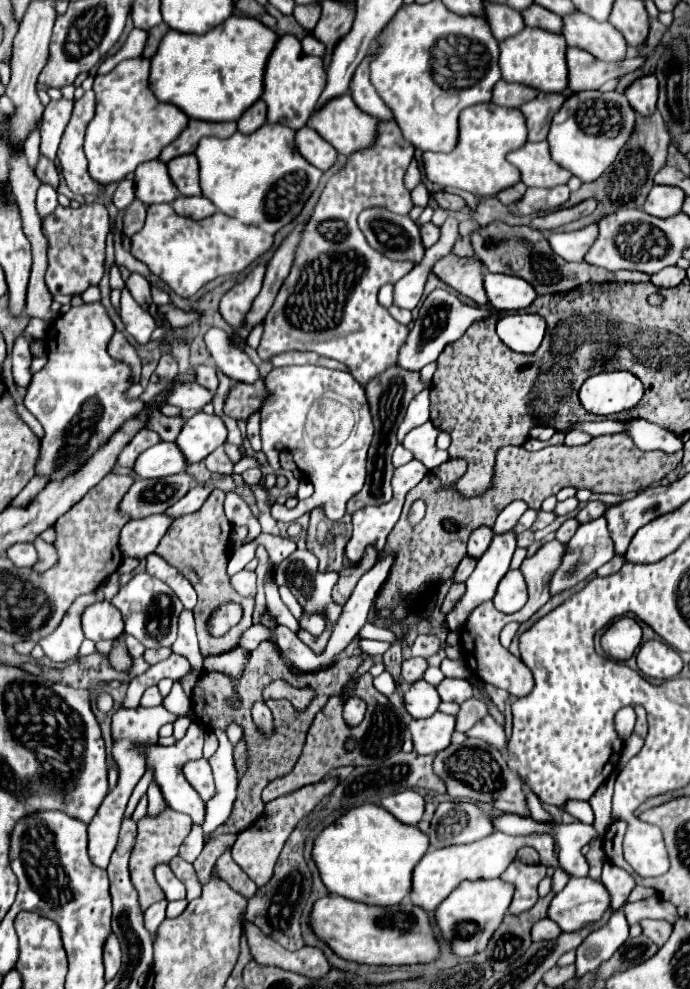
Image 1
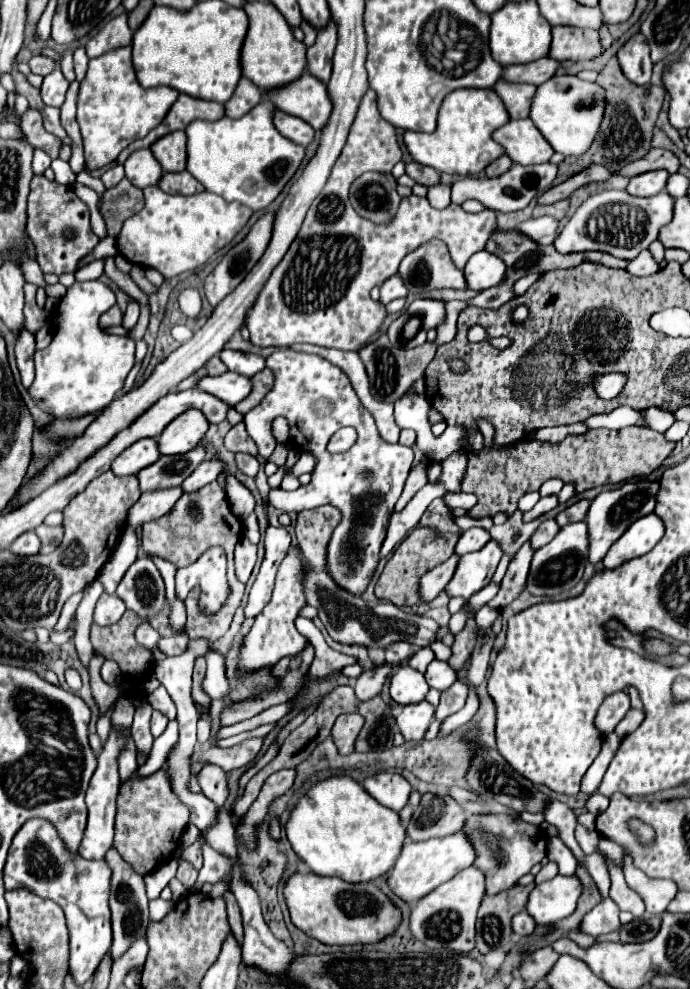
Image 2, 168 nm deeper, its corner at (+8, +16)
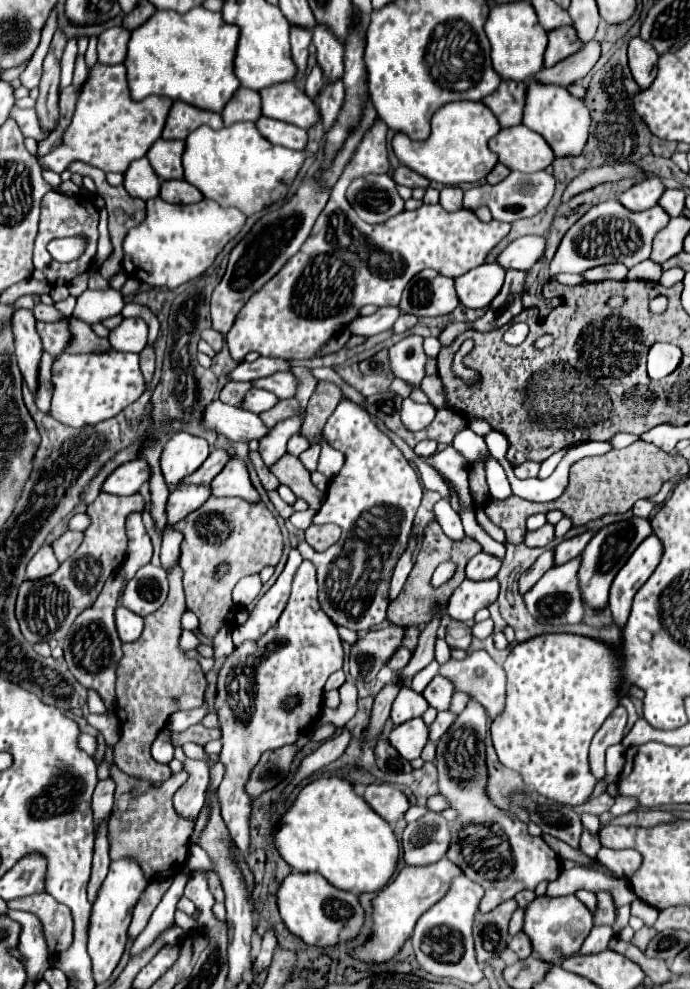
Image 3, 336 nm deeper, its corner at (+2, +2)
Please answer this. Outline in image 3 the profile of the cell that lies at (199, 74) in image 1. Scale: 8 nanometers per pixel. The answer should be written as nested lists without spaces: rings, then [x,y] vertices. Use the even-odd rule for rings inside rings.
[[[202,6],[186,14],[156,10],[154,18],[130,32],[124,66],[132,100],[144,100],[146,96],[158,94],[190,102],[190,106],[202,110],[220,112],[234,96],[234,90],[240,88],[234,74],[238,34],[236,26],[222,22],[218,12],[210,12]]]

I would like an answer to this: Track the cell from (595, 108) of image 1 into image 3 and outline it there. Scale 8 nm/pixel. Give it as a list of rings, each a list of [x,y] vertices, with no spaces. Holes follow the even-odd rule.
[[[532,78],[526,82],[526,102],[524,102],[522,124],[538,132],[540,136],[544,136],[544,140],[550,144],[556,156],[580,154],[588,138],[590,110],[586,110],[586,104],[582,102],[582,98],[574,98],[564,86],[542,84]]]

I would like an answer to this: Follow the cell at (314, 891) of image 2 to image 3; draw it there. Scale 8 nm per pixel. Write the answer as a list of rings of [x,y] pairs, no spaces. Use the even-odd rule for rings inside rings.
[[[290,872],[276,890],[276,904],[288,930],[310,946],[332,946],[352,940],[360,932],[364,920],[356,894],[332,886],[322,874],[314,872]]]

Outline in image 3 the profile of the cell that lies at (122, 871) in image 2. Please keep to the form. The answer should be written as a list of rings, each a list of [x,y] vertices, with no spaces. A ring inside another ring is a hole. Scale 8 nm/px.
[[[172,878],[150,882],[150,886],[146,888],[146,894],[142,894],[138,906],[134,908],[134,918],[132,918],[132,924],[130,924],[130,930],[128,930],[130,940],[134,940],[146,928],[154,908],[160,904],[160,900],[162,900],[164,892],[170,888],[170,884],[172,884]]]

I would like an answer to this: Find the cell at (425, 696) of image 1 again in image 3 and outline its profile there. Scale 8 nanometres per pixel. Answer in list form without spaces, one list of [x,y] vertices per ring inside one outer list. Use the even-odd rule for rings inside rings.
[[[404,686],[392,704],[390,720],[394,722],[394,726],[398,726],[412,718],[422,716],[426,708],[428,708],[428,702],[418,692],[412,692],[408,686]]]

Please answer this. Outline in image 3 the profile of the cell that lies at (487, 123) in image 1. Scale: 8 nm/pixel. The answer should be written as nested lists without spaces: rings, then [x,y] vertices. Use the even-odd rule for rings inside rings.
[[[450,102],[434,112],[430,120],[430,136],[414,142],[404,132],[396,132],[392,138],[392,150],[396,158],[418,172],[420,176],[440,184],[460,184],[482,180],[498,162],[498,156],[488,148],[488,138],[498,134],[500,126],[494,114],[482,102]]]

